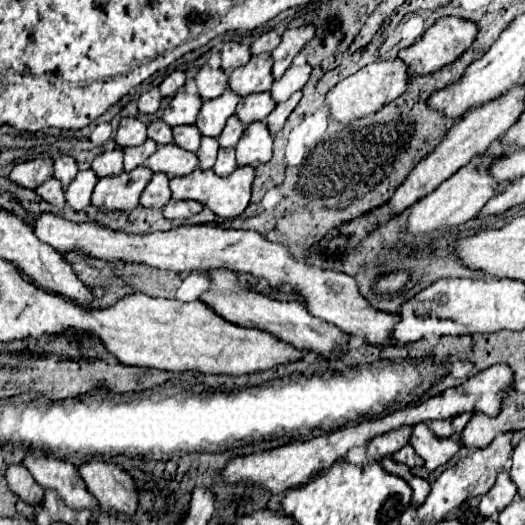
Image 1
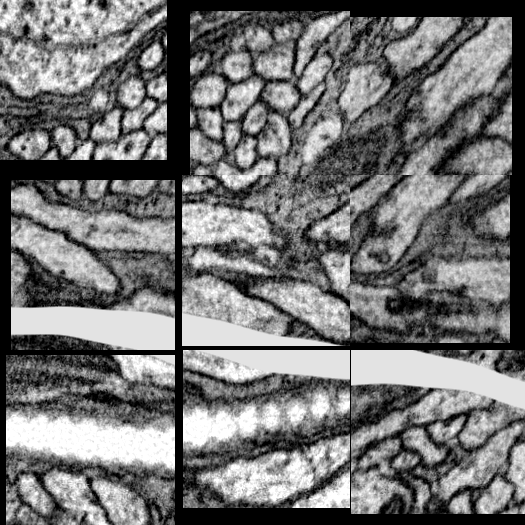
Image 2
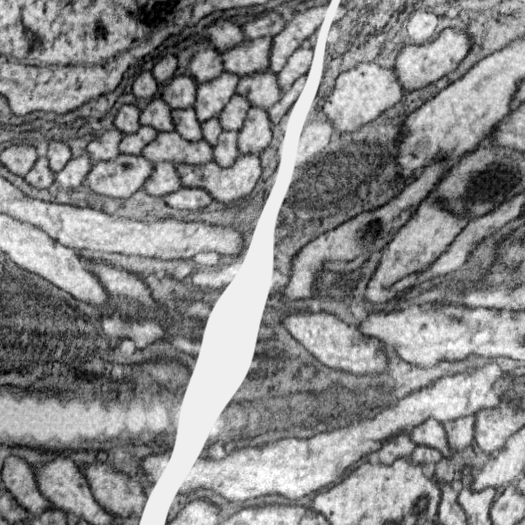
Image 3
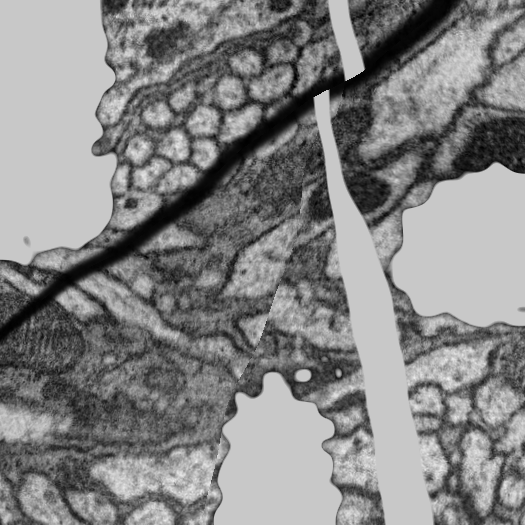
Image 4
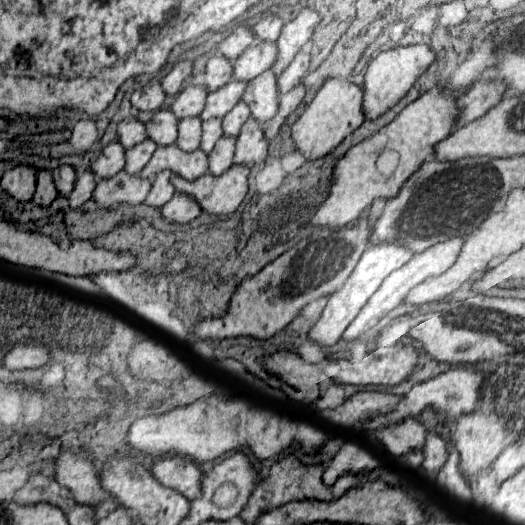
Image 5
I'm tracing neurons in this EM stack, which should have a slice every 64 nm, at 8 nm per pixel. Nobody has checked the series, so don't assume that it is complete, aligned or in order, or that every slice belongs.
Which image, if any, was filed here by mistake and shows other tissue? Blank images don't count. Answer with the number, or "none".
none

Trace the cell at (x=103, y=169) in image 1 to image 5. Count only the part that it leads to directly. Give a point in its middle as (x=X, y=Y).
(x=112, y=160)

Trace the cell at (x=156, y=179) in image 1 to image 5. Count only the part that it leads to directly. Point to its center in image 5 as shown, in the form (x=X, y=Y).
(x=162, y=191)

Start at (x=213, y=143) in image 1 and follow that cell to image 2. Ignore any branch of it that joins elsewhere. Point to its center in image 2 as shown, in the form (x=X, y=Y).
(x=233, y=131)

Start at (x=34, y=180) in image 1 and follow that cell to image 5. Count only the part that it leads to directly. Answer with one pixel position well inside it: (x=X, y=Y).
(x=20, y=182)

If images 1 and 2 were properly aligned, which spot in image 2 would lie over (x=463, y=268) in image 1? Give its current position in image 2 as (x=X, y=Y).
(x=450, y=246)

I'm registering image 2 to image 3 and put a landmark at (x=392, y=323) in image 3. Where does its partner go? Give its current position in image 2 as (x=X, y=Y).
(x=372, y=297)

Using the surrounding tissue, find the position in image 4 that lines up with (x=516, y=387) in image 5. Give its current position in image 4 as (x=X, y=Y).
(x=519, y=359)

